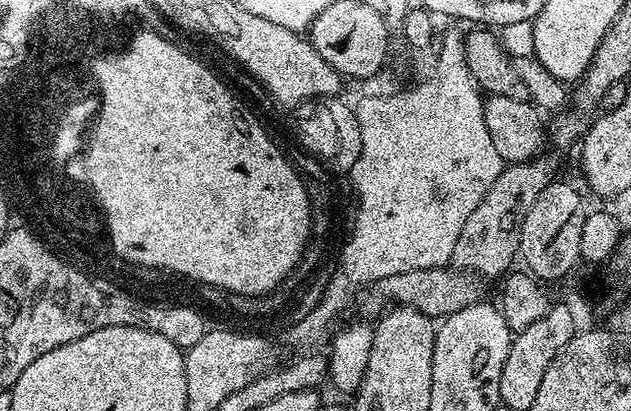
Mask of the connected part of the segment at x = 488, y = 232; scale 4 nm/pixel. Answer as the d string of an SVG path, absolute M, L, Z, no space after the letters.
M529 161L505 166L498 181L490 185L486 197L478 201L478 209L474 209L474 213L470 213L470 218L466 220L466 226L454 245L451 261L453 268L485 280L499 280L513 270L512 262L517 262L520 254L522 221L530 205L538 201L538 193L542 193L542 189L546 189L546 185L554 179L551 165L540 162Z

